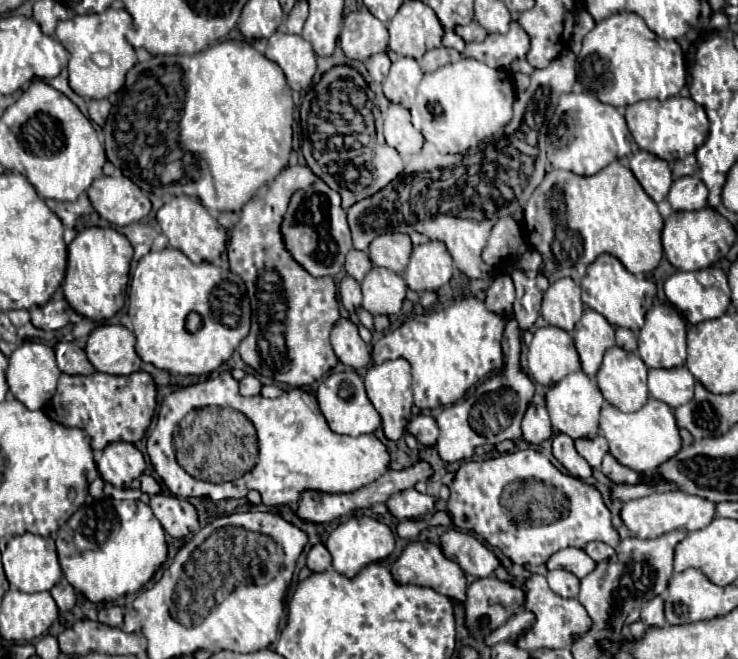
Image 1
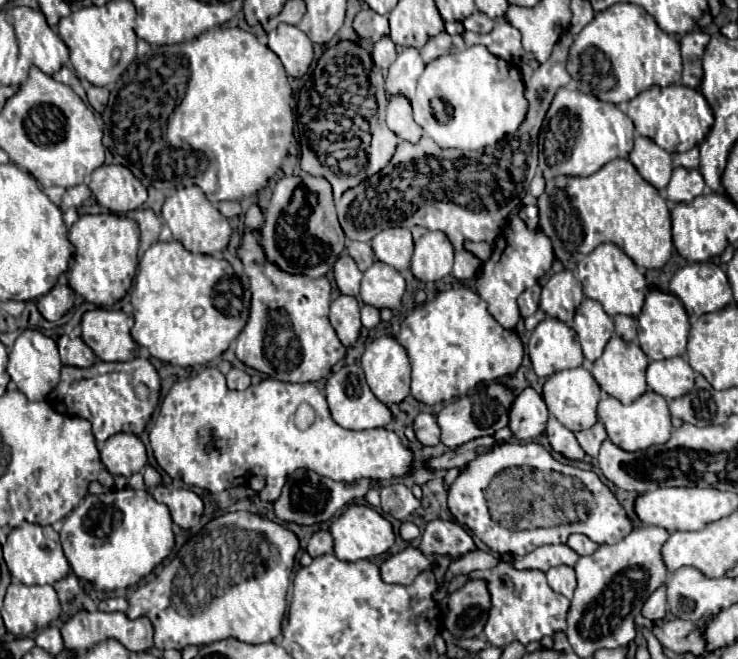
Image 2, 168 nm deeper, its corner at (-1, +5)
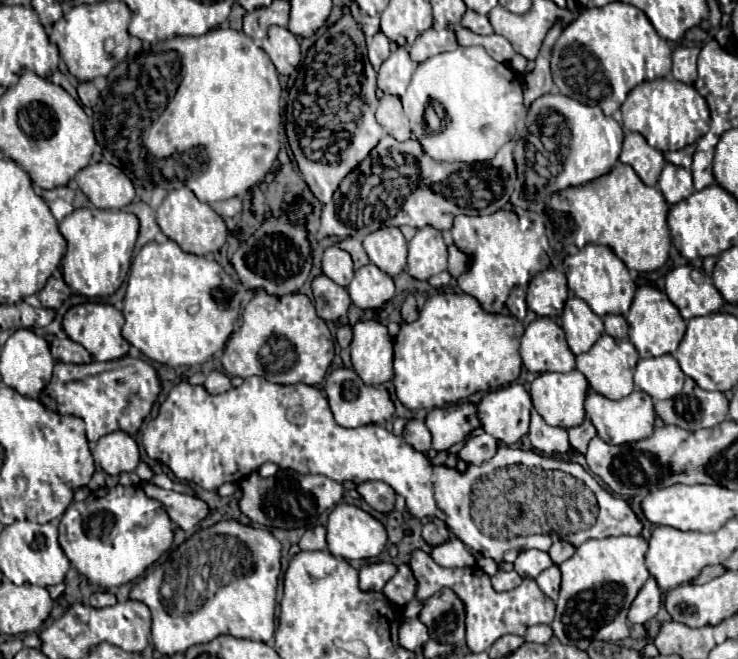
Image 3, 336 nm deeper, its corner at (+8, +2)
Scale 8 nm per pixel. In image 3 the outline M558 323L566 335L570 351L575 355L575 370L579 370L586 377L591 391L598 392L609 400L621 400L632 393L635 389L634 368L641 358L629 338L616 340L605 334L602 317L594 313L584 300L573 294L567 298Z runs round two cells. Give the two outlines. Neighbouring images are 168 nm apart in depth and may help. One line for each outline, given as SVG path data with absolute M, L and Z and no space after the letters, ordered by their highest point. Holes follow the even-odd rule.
M570 294L558 321L566 335L570 351L575 355L588 352L596 340L605 333L602 317L576 295Z
M603 333L588 352L575 356L575 370L579 370L586 377L591 391L598 392L609 400L621 400L635 389L633 374L640 359L636 347L630 343L629 338L616 340Z

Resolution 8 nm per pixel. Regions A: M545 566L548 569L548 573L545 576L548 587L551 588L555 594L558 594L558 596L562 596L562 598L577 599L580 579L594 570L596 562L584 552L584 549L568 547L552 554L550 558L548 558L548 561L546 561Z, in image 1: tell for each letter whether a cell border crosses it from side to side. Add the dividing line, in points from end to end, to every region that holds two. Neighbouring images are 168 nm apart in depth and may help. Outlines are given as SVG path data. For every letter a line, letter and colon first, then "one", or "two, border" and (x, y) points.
A: two, border (548, 571), (557, 568), (565, 569), (579, 579)

